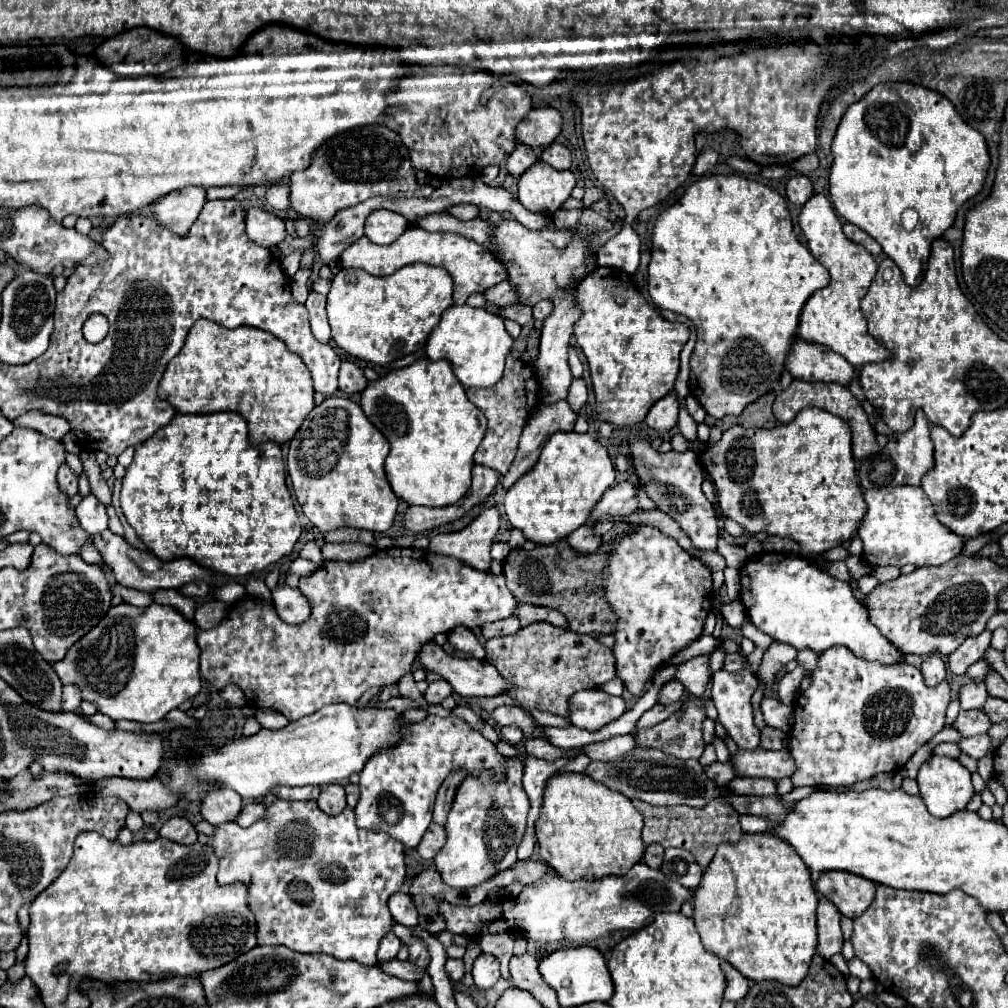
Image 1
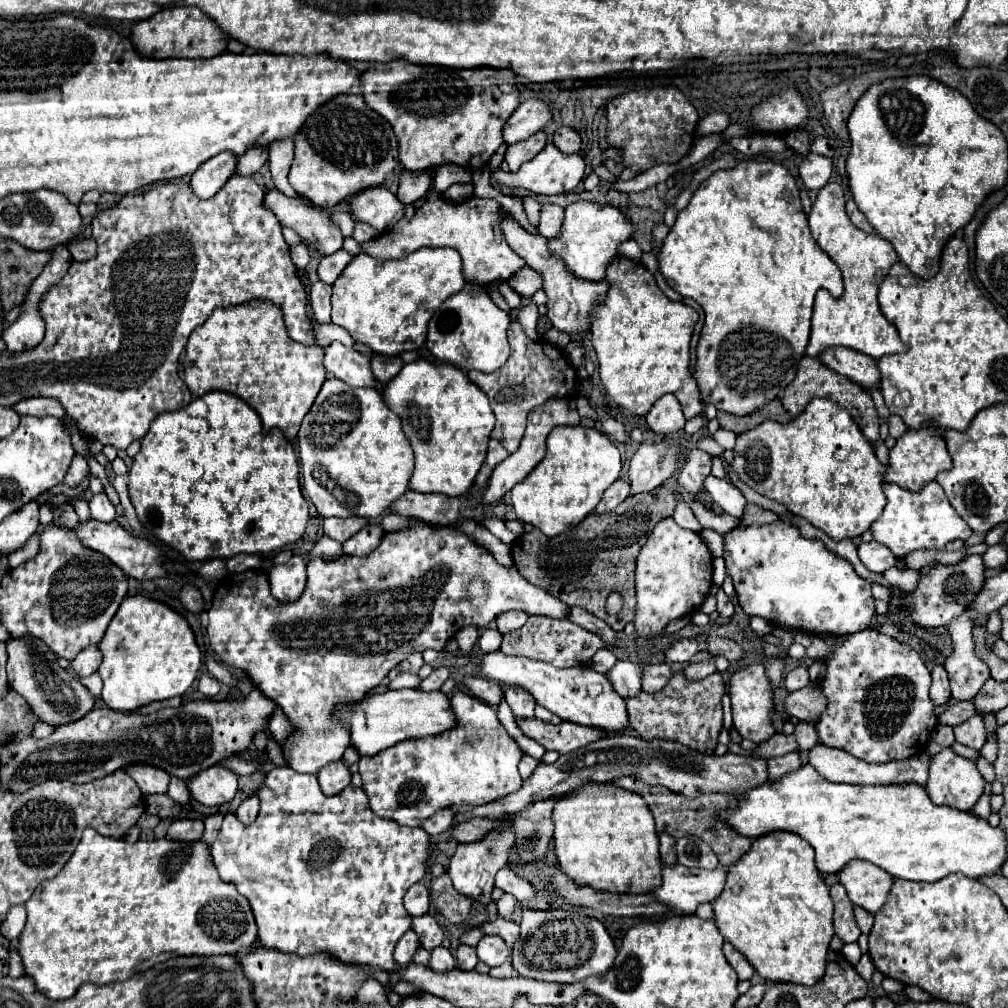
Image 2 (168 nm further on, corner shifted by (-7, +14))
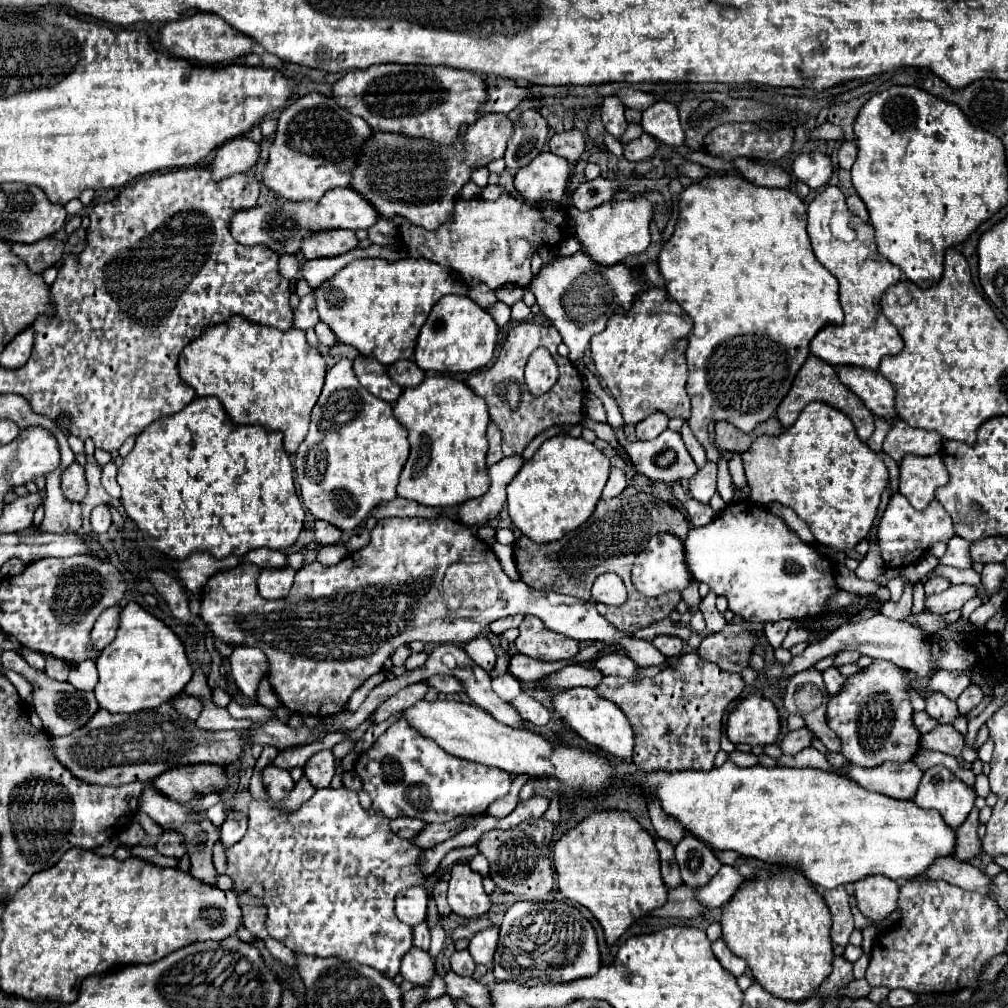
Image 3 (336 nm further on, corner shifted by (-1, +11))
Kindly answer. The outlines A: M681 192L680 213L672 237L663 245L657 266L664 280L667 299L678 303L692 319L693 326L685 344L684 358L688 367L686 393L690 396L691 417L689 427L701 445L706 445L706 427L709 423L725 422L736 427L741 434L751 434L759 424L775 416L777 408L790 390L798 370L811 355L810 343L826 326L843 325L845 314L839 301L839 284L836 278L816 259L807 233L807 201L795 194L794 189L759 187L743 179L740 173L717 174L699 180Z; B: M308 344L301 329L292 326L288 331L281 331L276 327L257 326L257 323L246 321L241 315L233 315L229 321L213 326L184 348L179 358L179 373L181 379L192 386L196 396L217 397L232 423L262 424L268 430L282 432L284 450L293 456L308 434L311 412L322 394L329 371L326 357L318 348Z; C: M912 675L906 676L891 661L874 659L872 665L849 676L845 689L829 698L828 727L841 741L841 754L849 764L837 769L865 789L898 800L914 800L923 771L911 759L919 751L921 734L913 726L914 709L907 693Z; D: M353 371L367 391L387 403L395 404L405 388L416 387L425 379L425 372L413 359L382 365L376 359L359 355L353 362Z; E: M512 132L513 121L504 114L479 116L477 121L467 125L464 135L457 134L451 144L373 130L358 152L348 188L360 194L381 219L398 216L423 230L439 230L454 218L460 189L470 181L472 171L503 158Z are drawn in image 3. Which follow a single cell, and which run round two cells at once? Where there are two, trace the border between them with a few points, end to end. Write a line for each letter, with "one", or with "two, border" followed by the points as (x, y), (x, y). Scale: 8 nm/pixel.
A: one
B: one
C: two, border (911, 760), (906, 762), (886, 761), (873, 767), (849, 764)
D: two, border (388, 366), (387, 372), (390, 377), (404, 388)
E: one

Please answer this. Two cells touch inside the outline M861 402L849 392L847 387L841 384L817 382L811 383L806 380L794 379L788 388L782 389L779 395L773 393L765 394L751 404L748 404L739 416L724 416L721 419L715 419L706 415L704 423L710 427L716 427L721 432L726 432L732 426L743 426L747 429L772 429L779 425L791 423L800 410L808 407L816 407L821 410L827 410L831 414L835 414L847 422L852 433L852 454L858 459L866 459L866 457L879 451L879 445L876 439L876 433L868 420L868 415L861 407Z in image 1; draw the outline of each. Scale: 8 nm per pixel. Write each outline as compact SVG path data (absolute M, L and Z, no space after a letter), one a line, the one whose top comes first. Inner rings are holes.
M794 379L788 388L782 389L779 395L776 395L772 404L772 412L777 418L780 425L791 423L800 410L808 407L816 407L821 410L827 410L831 414L835 414L847 422L852 433L852 454L858 459L866 459L866 457L879 451L879 445L876 439L876 433L868 420L868 415L861 407L861 402L849 392L847 387L841 384L817 382L811 383L806 380Z
M773 393L765 394L751 404L748 404L739 416L724 416L715 419L706 415L704 423L710 427L716 427L721 432L726 432L732 426L743 426L747 429L772 429L780 425L772 412L772 404L776 395Z

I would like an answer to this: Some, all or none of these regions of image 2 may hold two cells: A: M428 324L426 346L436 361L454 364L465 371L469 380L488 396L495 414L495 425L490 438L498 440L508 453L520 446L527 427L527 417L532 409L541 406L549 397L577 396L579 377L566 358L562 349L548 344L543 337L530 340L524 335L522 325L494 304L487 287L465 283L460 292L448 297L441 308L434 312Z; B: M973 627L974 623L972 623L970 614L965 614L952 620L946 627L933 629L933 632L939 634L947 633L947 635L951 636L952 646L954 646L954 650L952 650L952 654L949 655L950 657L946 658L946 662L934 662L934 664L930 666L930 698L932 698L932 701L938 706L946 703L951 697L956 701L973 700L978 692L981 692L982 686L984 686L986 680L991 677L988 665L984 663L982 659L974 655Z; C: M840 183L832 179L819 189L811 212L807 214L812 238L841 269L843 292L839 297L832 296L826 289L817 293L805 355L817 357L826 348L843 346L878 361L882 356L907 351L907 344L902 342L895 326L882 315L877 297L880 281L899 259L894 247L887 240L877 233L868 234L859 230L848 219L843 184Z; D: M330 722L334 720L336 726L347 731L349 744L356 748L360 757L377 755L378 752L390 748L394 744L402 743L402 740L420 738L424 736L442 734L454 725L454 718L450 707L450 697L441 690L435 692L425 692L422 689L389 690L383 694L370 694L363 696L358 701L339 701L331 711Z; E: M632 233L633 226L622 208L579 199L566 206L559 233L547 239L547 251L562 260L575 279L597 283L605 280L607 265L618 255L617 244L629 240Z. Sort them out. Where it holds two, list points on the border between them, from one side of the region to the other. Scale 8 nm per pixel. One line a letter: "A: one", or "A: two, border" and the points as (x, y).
A: two, border (513, 319), (506, 330), (508, 356), (505, 362), (495, 371), (469, 369), (466, 372)
B: two, border (943, 663), (948, 676), (951, 696)
C: one
D: one
E: one

